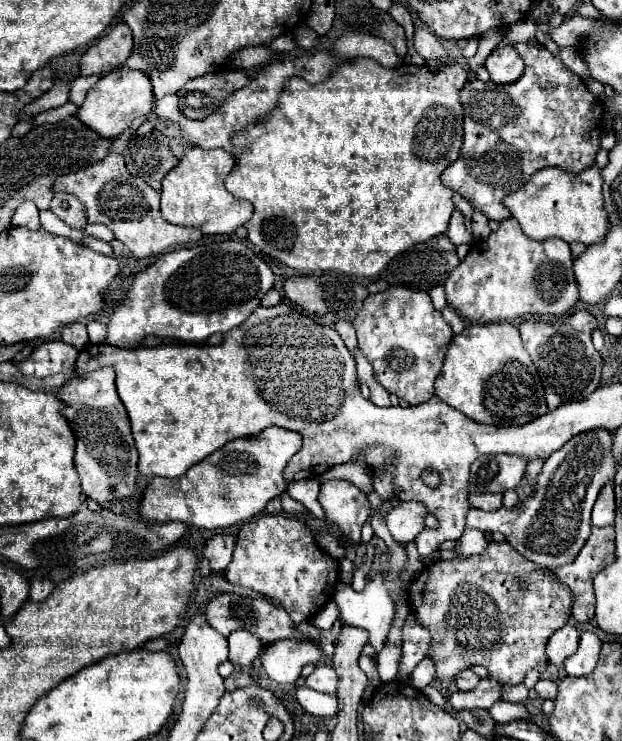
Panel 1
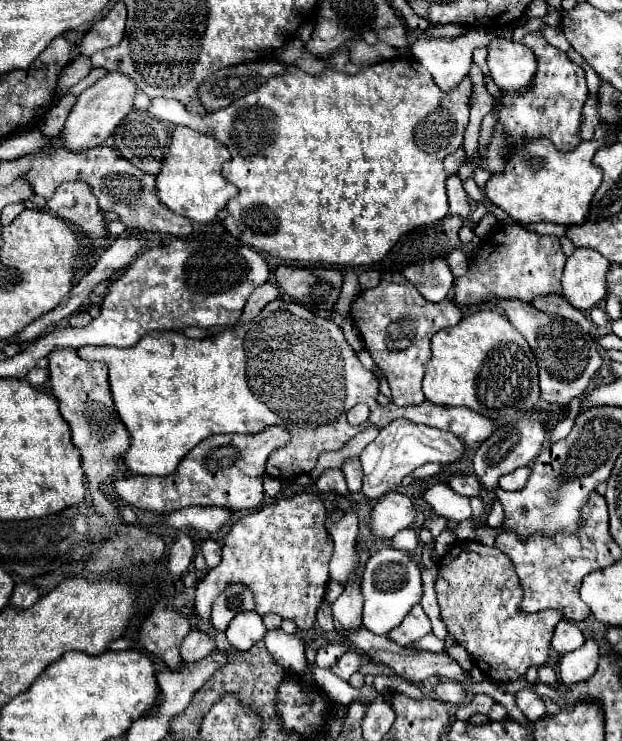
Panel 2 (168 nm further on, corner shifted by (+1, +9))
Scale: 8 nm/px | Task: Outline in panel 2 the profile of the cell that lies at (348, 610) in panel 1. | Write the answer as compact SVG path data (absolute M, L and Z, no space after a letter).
M381 548L365 564L363 576L363 624L375 634L389 634L395 626L403 622L409 610L421 600L423 582L421 566L409 552L397 548Z

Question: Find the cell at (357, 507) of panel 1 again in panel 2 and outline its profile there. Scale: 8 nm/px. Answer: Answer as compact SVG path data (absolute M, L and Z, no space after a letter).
M327 468L321 472L321 476L317 478L317 488L321 492L337 492L337 494L347 494L347 484L345 484L345 476L339 468Z

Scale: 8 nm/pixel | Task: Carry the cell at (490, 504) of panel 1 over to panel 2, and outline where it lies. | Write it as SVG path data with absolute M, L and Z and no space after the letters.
M453 474L449 476L449 486L451 490L455 490L457 494L463 494L463 496L479 496L479 480L473 476L473 474Z

